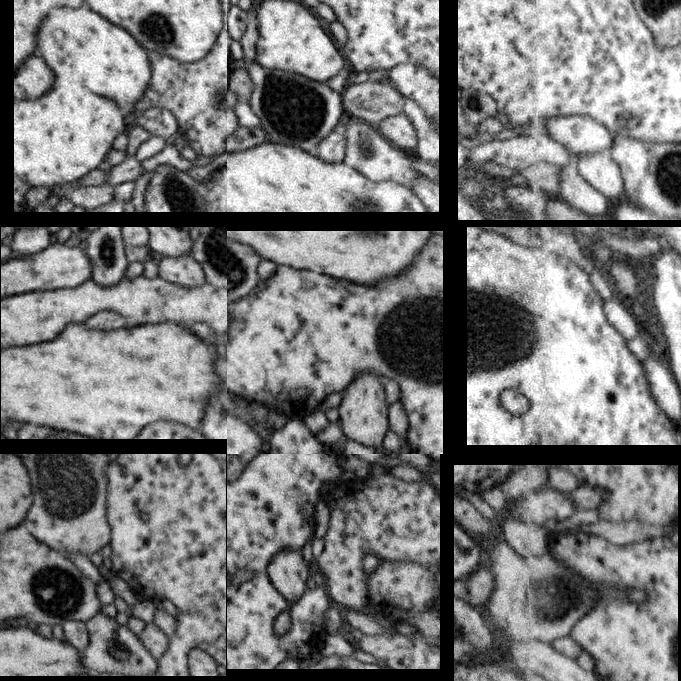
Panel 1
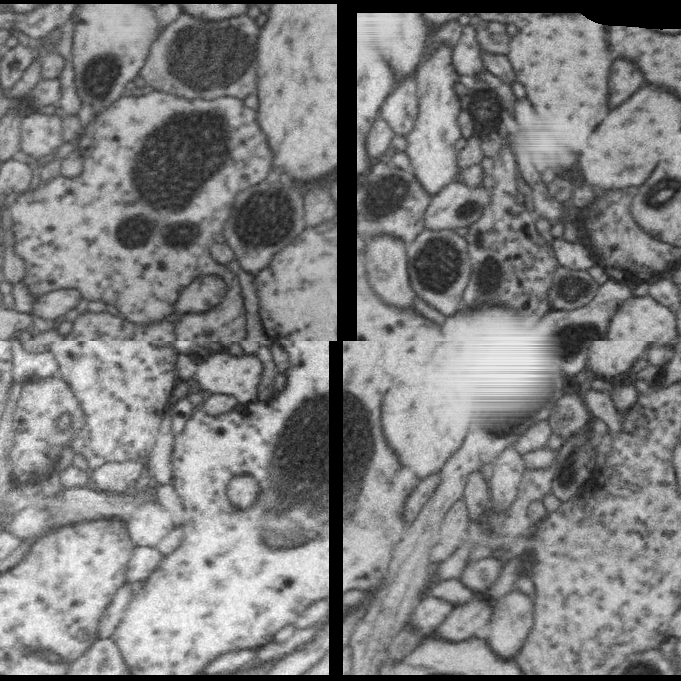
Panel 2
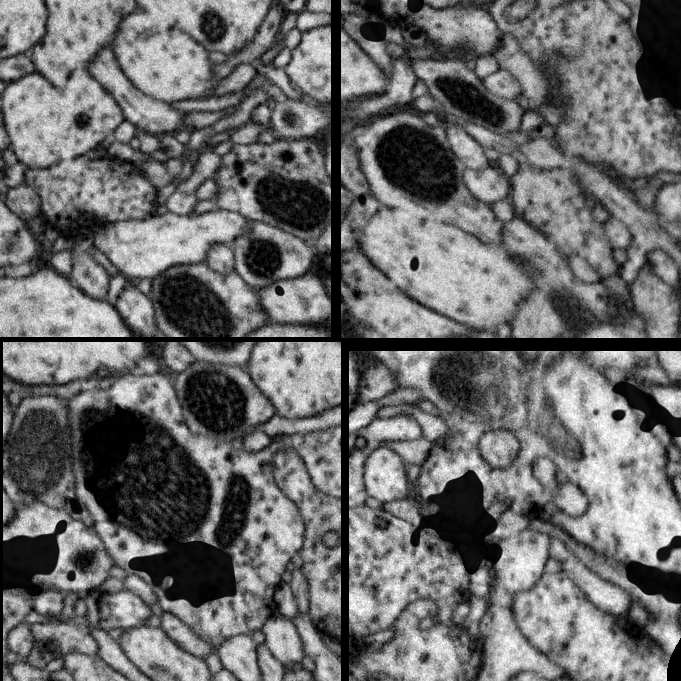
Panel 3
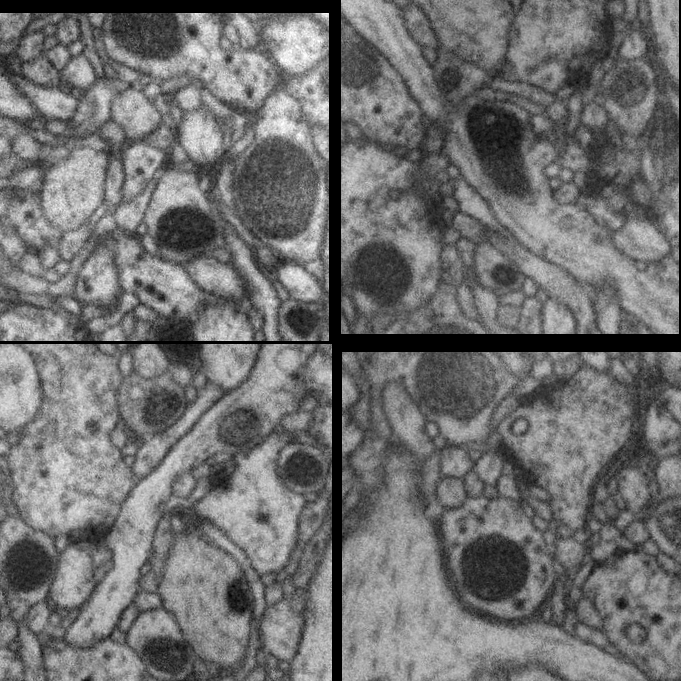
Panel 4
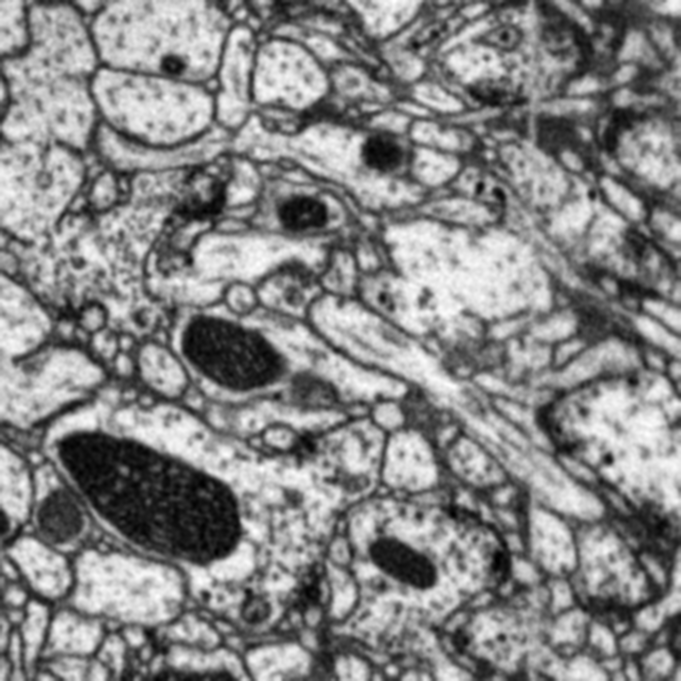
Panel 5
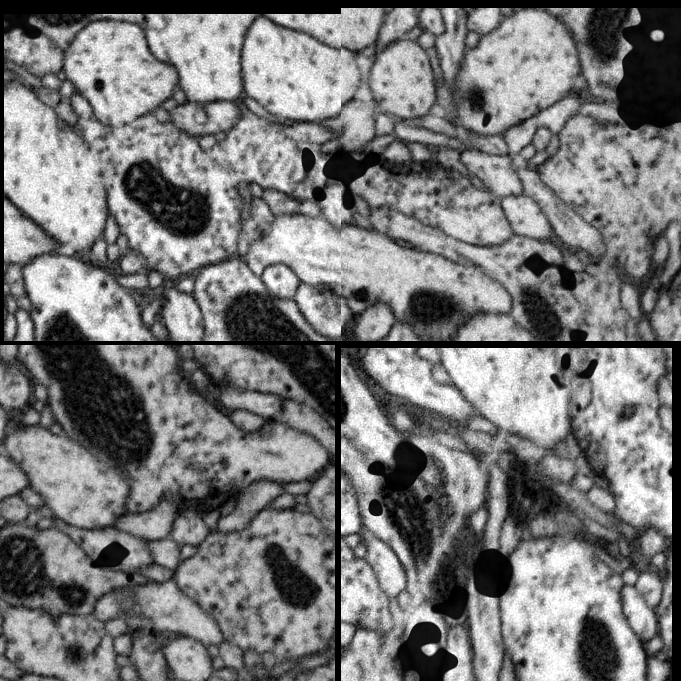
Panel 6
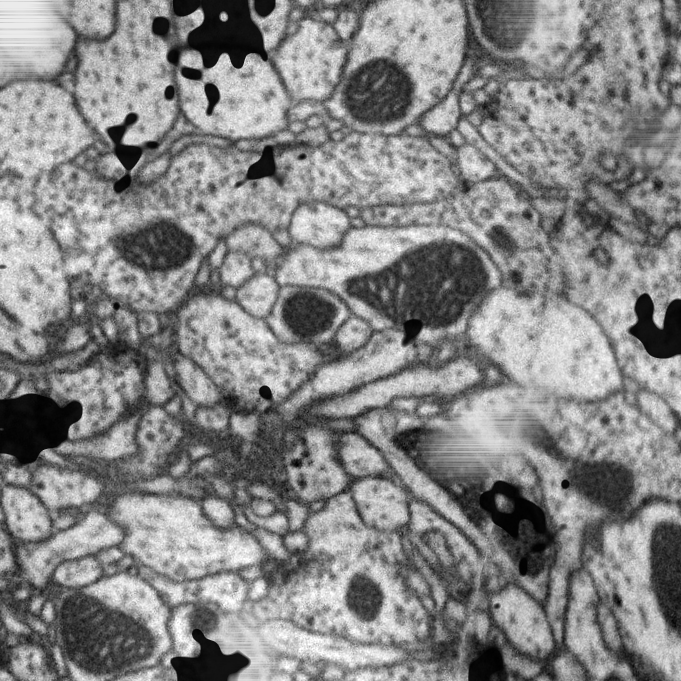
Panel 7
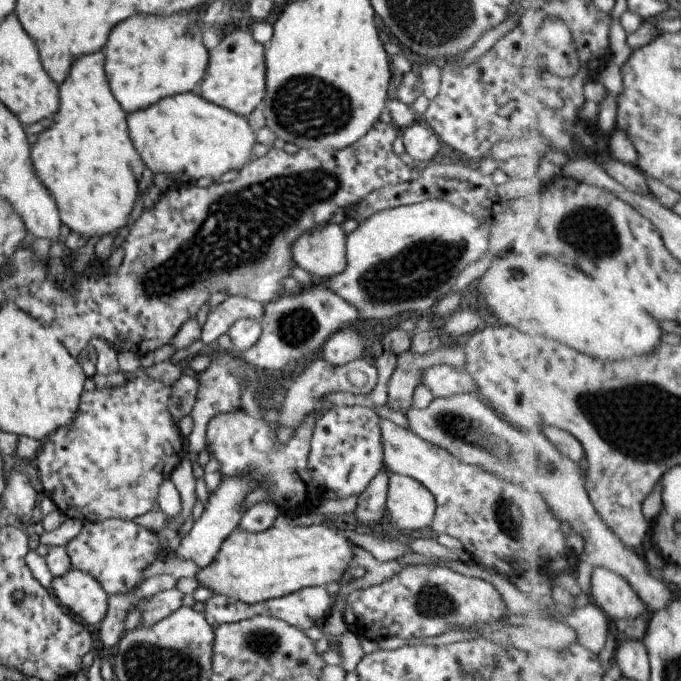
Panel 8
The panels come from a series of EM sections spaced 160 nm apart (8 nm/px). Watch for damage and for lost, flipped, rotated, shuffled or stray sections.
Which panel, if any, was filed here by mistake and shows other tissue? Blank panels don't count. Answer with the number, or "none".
4

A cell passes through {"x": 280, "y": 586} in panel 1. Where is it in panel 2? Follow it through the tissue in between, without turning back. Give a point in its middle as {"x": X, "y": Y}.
{"x": 50, "y": 306}

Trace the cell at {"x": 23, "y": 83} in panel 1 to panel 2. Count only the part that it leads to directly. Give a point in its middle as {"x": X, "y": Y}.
{"x": 624, "y": 76}

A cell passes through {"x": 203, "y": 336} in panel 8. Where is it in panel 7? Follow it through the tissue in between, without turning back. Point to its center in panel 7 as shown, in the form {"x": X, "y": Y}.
{"x": 236, "y": 269}

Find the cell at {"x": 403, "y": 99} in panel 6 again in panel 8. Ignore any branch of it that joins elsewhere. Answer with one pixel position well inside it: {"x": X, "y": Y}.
{"x": 235, "y": 78}

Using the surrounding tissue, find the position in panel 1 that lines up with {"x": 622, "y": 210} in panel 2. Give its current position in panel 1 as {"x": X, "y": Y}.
{"x": 187, "y": 73}

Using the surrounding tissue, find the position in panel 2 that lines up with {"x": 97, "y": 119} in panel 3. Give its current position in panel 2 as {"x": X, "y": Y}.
{"x": 552, "y": 101}

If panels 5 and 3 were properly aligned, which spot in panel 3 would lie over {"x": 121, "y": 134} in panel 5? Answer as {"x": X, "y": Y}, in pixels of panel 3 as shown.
{"x": 152, "y": 95}

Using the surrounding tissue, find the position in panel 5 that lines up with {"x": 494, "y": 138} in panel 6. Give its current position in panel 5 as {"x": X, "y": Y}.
{"x": 375, "y": 83}

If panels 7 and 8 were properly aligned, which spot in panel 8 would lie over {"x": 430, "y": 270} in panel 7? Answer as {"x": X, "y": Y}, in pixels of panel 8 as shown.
{"x": 410, "y": 251}

